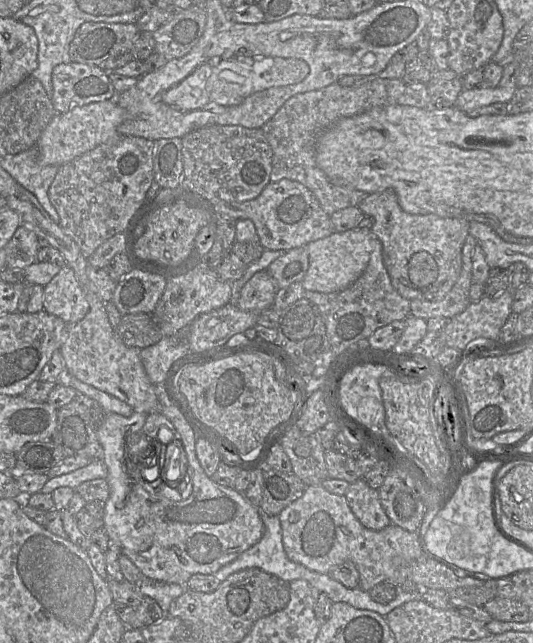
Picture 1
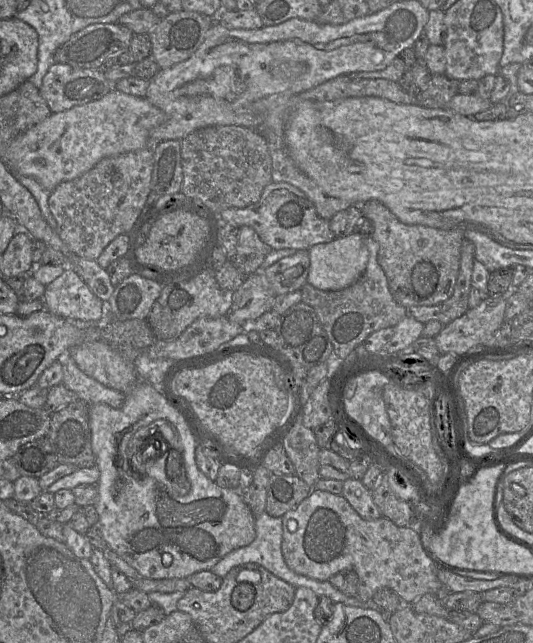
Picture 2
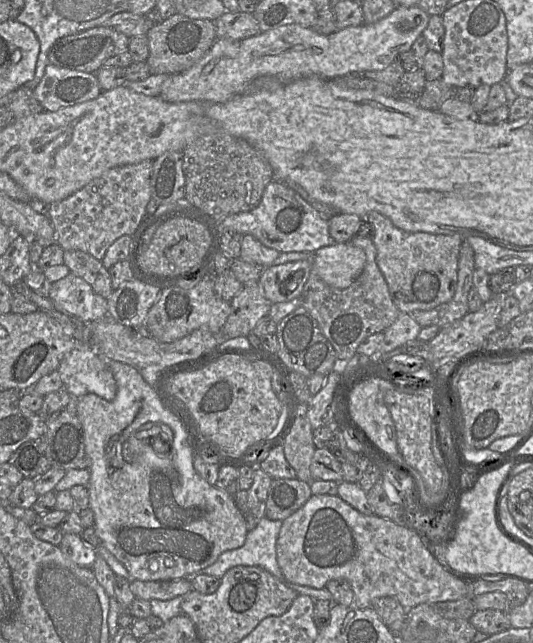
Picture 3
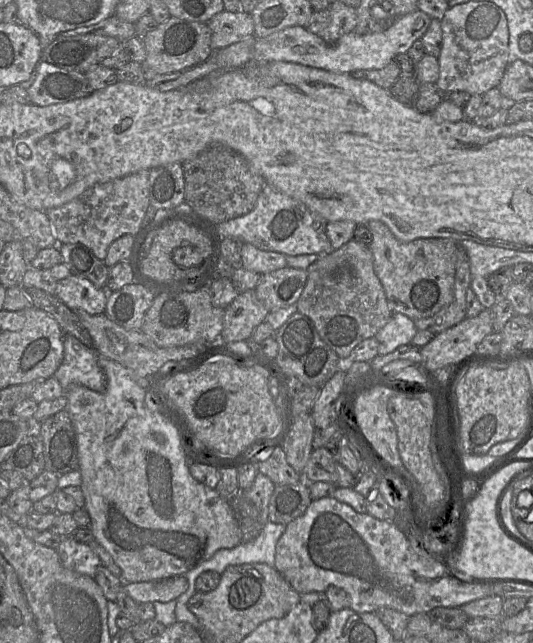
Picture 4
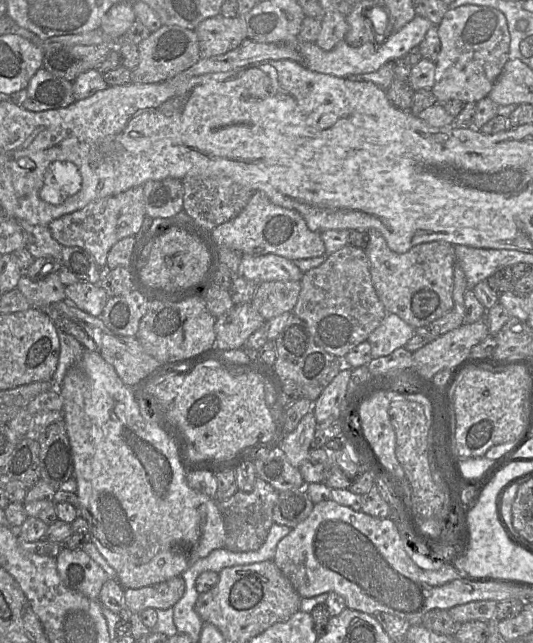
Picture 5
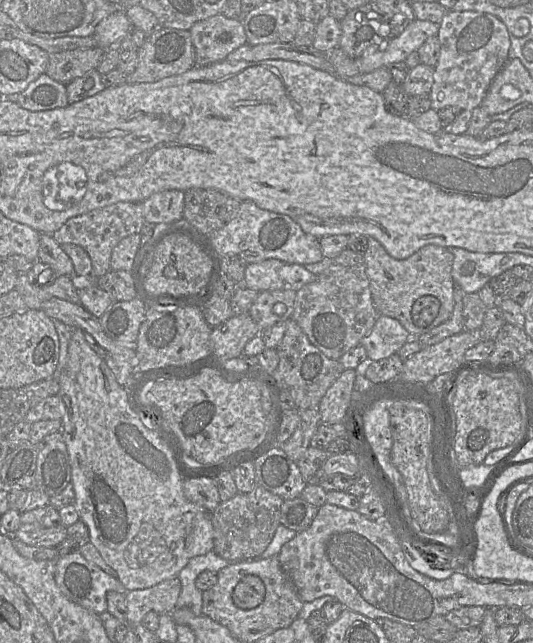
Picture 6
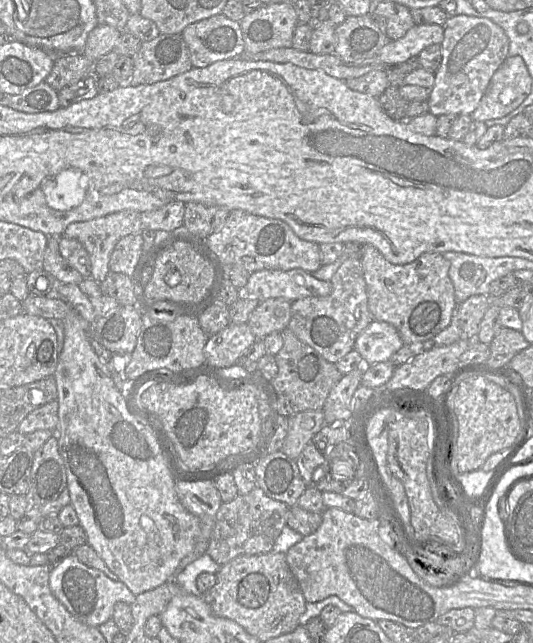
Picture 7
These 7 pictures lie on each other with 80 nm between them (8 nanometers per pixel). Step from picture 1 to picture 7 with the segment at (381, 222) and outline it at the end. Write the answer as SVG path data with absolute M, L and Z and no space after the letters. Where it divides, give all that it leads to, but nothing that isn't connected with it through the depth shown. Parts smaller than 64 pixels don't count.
M372 245L361 259L366 282L368 308L374 320L393 325L403 344L418 347L434 338L451 322L457 307L449 277L450 262L439 252L427 252L408 264L392 264Z

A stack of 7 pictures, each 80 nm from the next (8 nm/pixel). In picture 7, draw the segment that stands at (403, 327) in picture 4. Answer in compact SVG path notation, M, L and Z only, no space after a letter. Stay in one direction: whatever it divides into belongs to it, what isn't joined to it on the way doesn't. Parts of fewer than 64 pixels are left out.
M373 320L356 338L354 348L362 357L363 365L389 361L403 346L396 328L384 321Z

